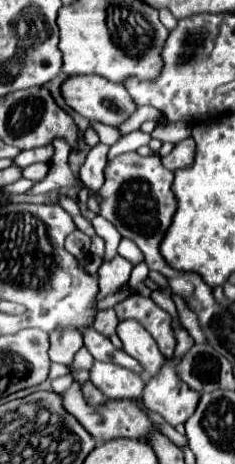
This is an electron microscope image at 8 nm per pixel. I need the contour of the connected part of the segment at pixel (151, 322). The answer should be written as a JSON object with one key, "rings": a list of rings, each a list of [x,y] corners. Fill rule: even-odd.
{"rings":[[[131,294],[115,306],[117,318],[123,322],[125,318],[135,318],[141,326],[155,338],[159,350],[165,356],[171,356],[175,348],[175,338],[171,332],[171,316],[163,308],[159,308],[151,298],[141,294]]]}

